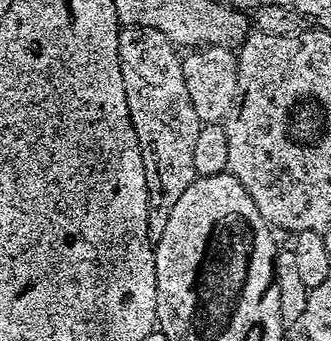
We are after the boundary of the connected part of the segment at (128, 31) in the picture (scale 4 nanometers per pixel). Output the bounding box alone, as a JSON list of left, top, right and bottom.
[120,25,201,239]

